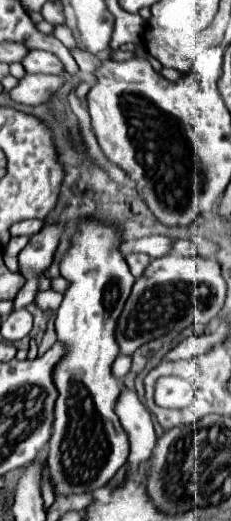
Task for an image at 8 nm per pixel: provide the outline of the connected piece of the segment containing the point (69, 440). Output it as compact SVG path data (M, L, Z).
M85 220L79 224L79 228L79 234L73 236L73 244L61 262L61 276L65 276L71 286L67 288L55 318L57 340L67 346L67 354L63 354L59 366L55 366L55 388L59 390L59 398L55 402L55 422L47 456L49 480L55 496L83 494L87 492L87 488L97 490L107 486L115 472L127 464L129 456L129 438L127 432L119 426L119 418L115 414L115 402L119 400L119 394L123 394L125 386L113 374L111 366L119 356L119 344L115 342L115 322L123 312L135 278L131 276L125 258L117 252L119 234L113 226Z

